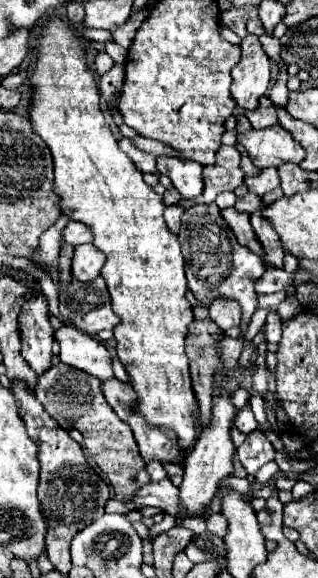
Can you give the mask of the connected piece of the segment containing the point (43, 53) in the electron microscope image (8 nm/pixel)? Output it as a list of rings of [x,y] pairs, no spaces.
[[[52,16],[44,28],[42,28],[42,38],[40,38],[40,44],[38,44],[38,60],[36,60],[36,68],[30,76],[30,86],[34,90],[32,94],[32,104],[30,104],[30,122],[32,122],[32,130],[46,142],[46,146],[50,148],[52,152],[52,158],[54,158],[54,190],[60,198],[58,206],[60,206],[60,212],[66,214],[68,218],[76,220],[76,222],[82,222],[86,224],[90,230],[92,230],[92,236],[94,236],[94,246],[98,250],[102,250],[106,254],[106,264],[102,266],[102,278],[106,280],[106,286],[108,286],[108,292],[110,292],[110,298],[112,298],[112,308],[114,312],[120,316],[120,324],[114,328],[114,338],[116,338],[116,354],[120,358],[120,362],[124,364],[128,376],[130,376],[130,384],[132,388],[136,390],[138,394],[138,412],[148,420],[148,424],[152,424],[154,428],[166,428],[166,430],[172,430],[178,434],[178,440],[180,440],[180,448],[184,448],[186,452],[192,450],[192,444],[198,440],[198,426],[196,426],[196,420],[194,420],[194,412],[196,412],[196,396],[192,392],[192,382],[190,382],[190,370],[188,370],[188,356],[184,352],[184,342],[186,342],[186,334],[188,334],[188,324],[194,320],[194,314],[192,314],[192,308],[190,308],[190,302],[186,300],[186,276],[184,276],[184,258],[182,258],[182,252],[180,252],[180,242],[178,242],[178,236],[172,234],[164,222],[164,200],[162,196],[158,196],[144,180],[142,180],[142,172],[132,164],[132,160],[118,148],[118,140],[114,138],[112,130],[110,130],[110,124],[106,122],[104,118],[104,112],[100,108],[100,90],[98,90],[98,84],[96,84],[96,78],[94,78],[94,72],[86,66],[86,44],[84,44],[84,38],[80,36],[80,32],[66,20],[58,18],[58,16]]]

